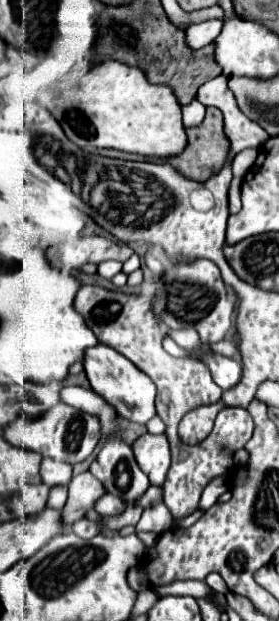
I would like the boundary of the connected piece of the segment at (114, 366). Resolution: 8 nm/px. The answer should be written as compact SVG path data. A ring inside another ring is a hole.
M97 344L93 348L85 350L83 366L87 372L87 378L91 382L91 388L101 394L107 402L115 406L121 418L127 418L131 422L147 424L155 416L155 384L147 374L137 370L125 356L121 356L117 350L109 348L107 344Z

